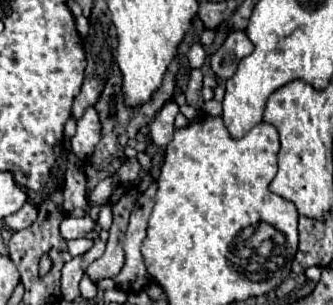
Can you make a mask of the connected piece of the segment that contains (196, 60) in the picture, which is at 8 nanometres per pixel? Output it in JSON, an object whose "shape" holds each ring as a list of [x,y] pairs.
{"shape":[[[194,44],[192,48],[190,48],[190,52],[188,52],[188,60],[190,60],[190,66],[192,68],[200,68],[203,66],[206,59],[206,52],[200,44]]]}

